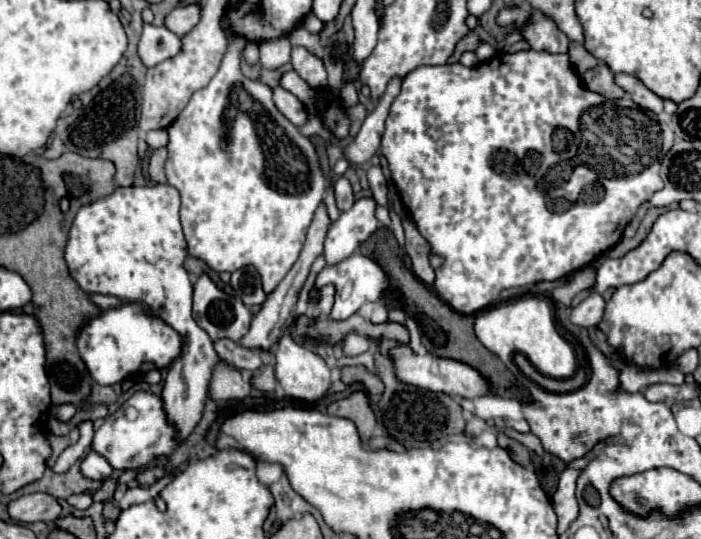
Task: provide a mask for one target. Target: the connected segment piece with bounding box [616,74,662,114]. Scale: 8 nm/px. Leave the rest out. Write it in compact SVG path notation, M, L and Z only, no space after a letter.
M616 74L616 84L620 88L624 88L638 106L642 106L642 108L646 108L646 110L650 110L654 114L662 112L662 98L654 96L654 92L650 92L636 76Z

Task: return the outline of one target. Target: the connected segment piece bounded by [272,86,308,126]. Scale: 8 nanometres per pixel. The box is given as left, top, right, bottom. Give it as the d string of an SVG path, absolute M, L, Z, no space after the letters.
M280 86L274 88L274 90L272 90L272 100L274 100L276 108L278 108L292 124L302 126L302 124L306 122L308 114L306 114L302 102L300 102L294 94L290 94L288 90L284 90L284 88L280 88Z

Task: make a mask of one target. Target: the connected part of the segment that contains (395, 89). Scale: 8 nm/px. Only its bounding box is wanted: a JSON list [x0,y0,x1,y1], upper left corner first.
[346,78,400,164]

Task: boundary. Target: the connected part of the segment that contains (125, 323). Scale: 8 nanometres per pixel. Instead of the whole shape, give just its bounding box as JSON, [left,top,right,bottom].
[78,302,180,384]

